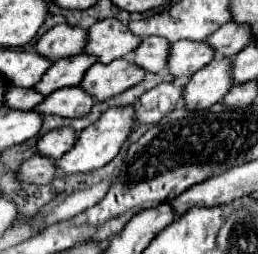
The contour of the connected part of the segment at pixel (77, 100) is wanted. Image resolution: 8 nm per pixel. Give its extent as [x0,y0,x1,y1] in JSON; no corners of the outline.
[34,87,94,117]

